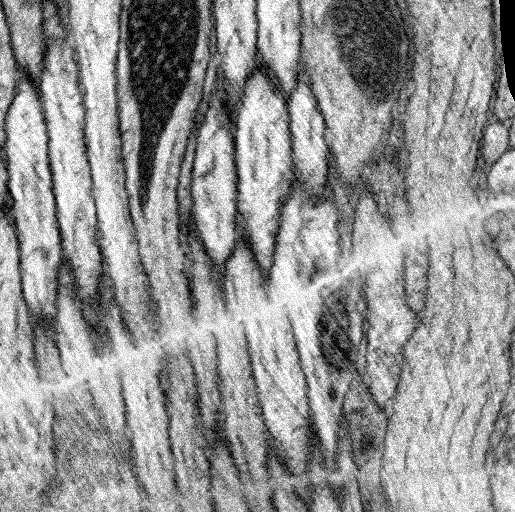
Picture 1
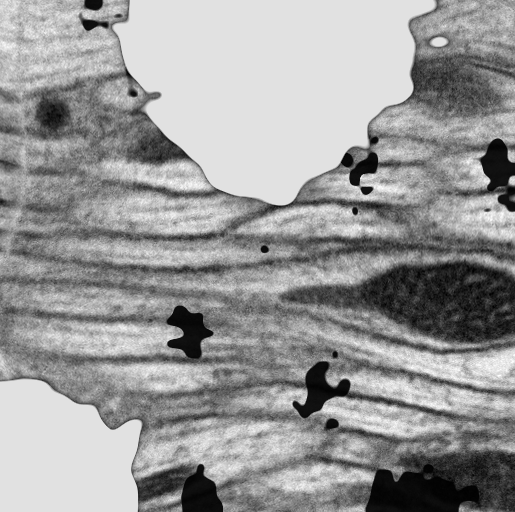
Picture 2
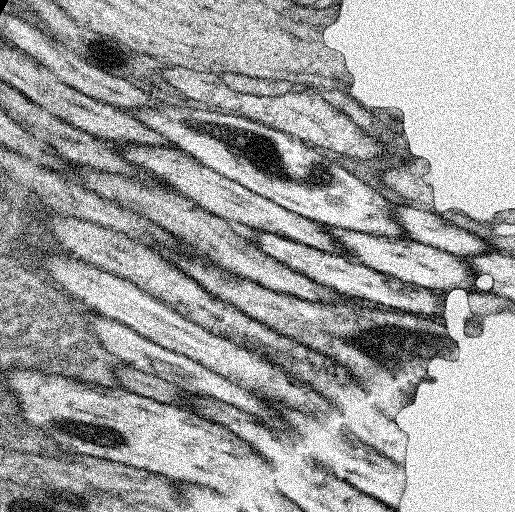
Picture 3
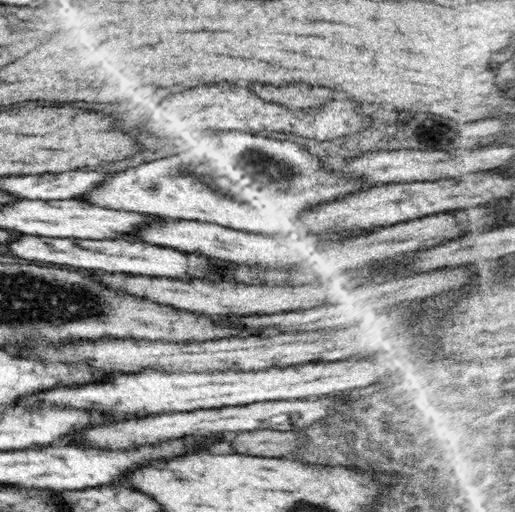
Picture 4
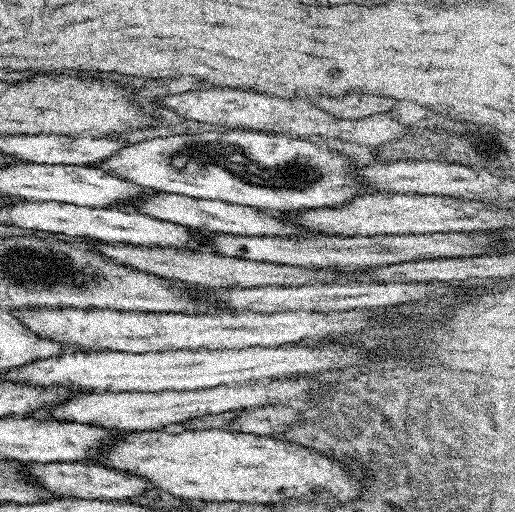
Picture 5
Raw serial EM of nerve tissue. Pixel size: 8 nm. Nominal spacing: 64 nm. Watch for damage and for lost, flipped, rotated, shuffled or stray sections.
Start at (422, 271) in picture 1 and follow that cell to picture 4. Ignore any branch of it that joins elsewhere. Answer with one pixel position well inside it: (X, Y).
(299, 97)

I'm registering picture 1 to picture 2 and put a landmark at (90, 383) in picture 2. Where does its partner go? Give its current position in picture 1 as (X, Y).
(104, 410)

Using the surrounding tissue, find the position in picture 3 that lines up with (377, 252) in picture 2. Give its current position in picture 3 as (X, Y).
(373, 309)

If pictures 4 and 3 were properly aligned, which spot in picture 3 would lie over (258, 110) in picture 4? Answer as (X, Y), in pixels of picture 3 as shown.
(272, 106)

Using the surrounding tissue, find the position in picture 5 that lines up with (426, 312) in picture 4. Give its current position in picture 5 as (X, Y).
(459, 314)

